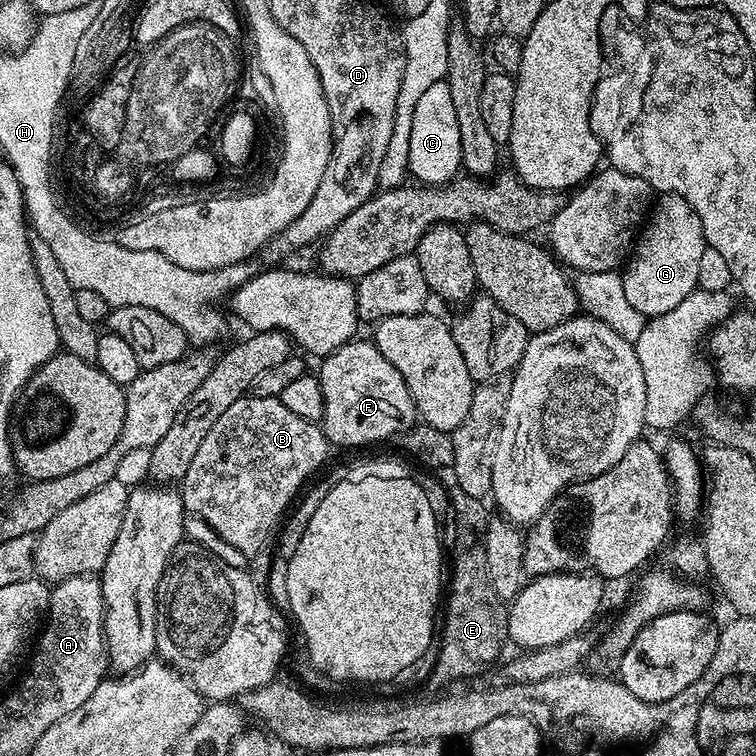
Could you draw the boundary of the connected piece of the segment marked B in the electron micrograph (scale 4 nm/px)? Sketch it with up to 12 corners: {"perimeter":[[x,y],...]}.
{"perimeter":[[249,394],[178,491],[255,554],[323,462],[319,423]]}

